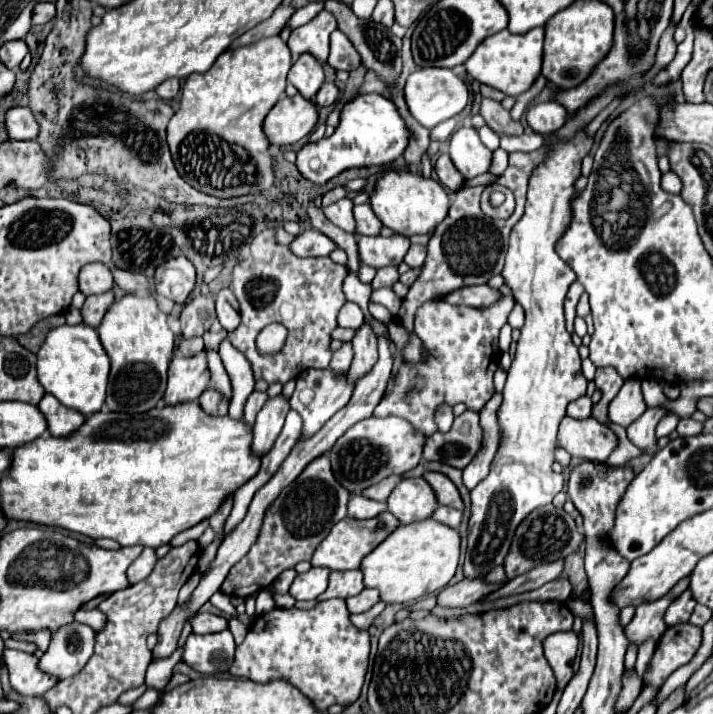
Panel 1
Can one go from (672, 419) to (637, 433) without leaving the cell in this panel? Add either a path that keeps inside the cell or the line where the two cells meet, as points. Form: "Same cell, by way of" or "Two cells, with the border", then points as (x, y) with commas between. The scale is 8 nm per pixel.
Two cells, with the border (657, 439), (655, 435), (655, 429), (657, 428), (657, 425), (660, 423), (660, 420), (664, 418), (666, 414), (669, 414), (671, 411)

